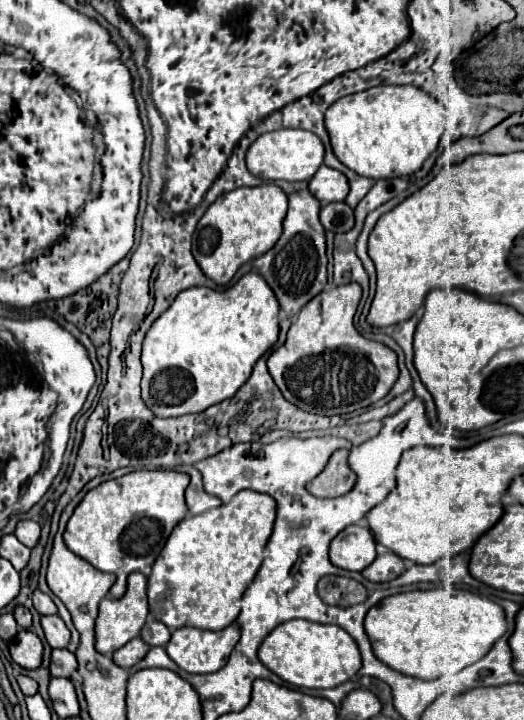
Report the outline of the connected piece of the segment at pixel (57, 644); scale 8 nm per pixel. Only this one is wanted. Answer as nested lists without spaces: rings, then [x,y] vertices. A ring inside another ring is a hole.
[[[41,614],[41,628],[43,628],[45,640],[49,642],[51,648],[67,648],[71,634],[69,634],[65,622],[61,620],[61,616],[57,616],[57,614],[43,616]]]

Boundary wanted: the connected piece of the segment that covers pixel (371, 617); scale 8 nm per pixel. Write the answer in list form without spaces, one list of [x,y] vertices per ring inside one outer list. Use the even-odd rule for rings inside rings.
[[[445,588],[389,596],[367,612],[363,626],[375,656],[383,664],[421,680],[439,678],[443,672],[459,672],[481,660],[507,632],[505,614],[493,600],[467,590],[447,592]]]

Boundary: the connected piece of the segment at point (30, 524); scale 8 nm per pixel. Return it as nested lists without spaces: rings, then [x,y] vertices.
[[[21,520],[17,522],[17,528],[15,528],[15,536],[19,542],[23,542],[25,546],[33,548],[33,544],[37,544],[39,540],[39,524],[33,522],[33,520]]]

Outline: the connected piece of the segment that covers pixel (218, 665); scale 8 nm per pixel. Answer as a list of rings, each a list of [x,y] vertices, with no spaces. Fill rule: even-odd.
[[[237,624],[217,632],[179,628],[171,634],[165,652],[181,670],[189,674],[211,674],[225,666],[233,644],[237,644],[237,636]]]

